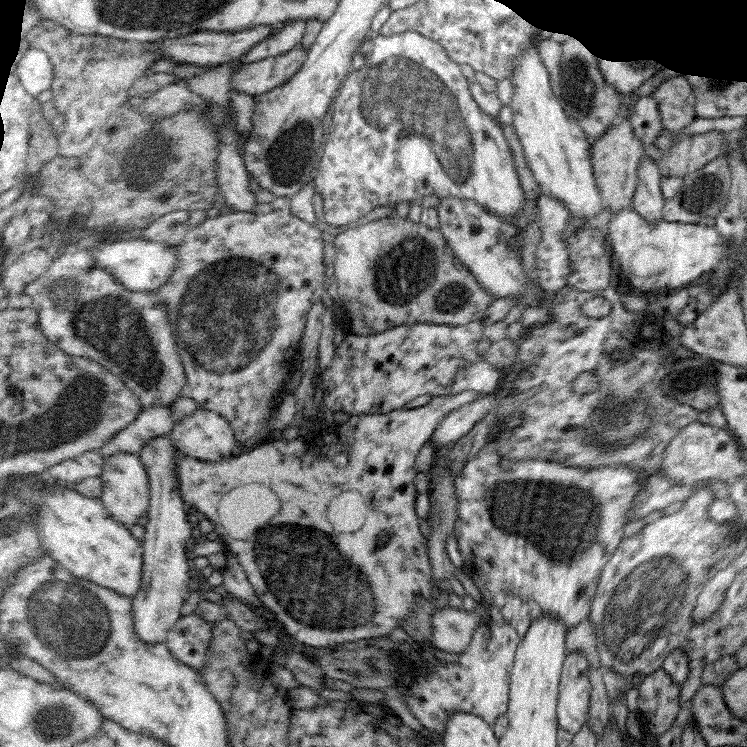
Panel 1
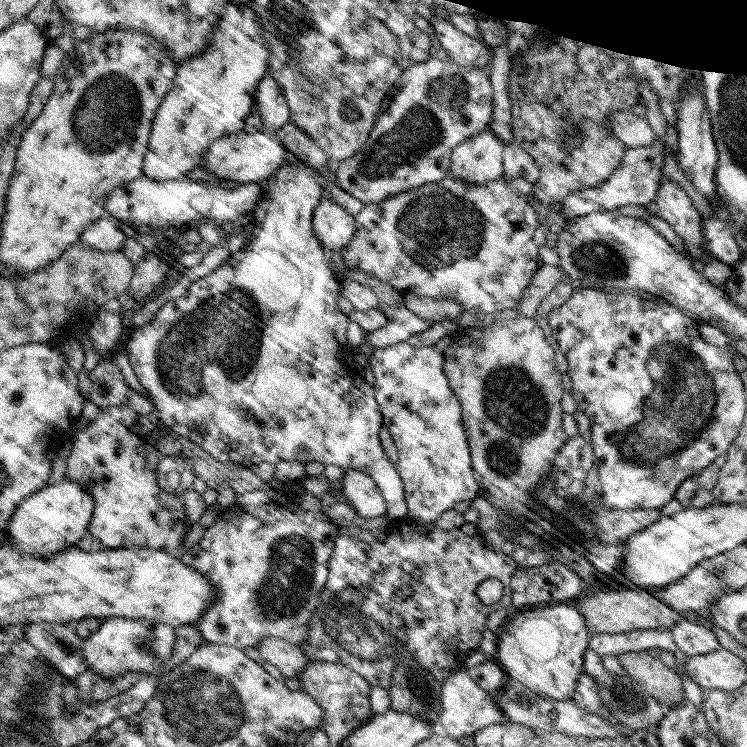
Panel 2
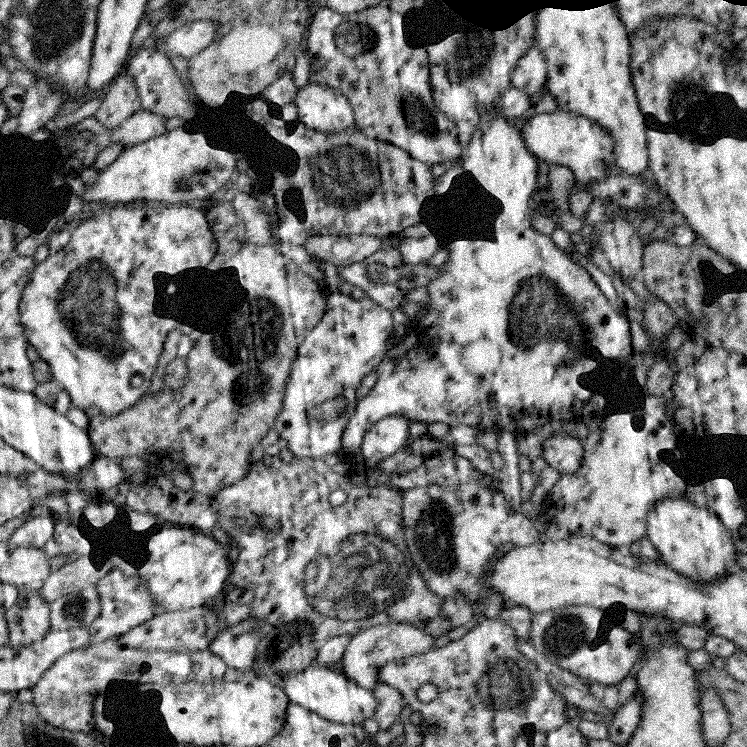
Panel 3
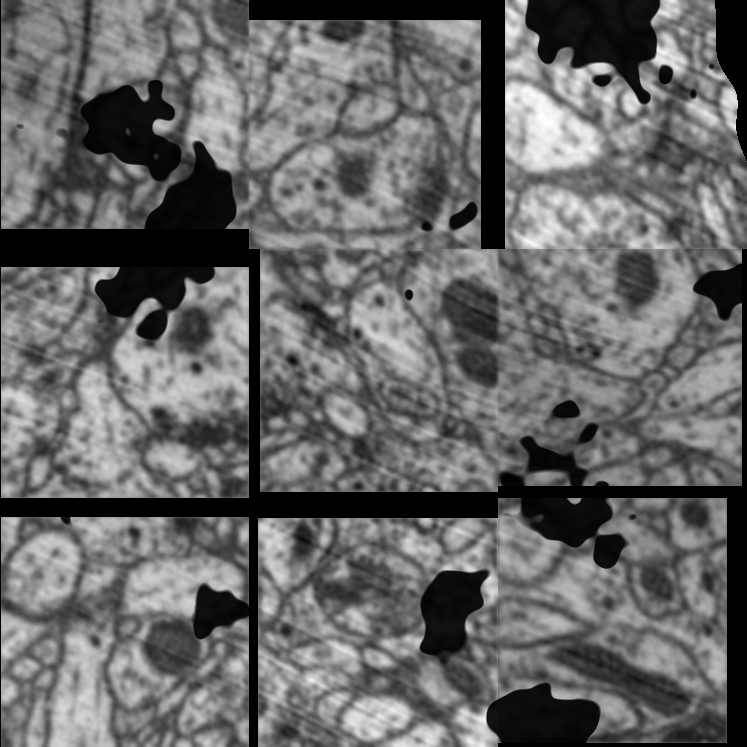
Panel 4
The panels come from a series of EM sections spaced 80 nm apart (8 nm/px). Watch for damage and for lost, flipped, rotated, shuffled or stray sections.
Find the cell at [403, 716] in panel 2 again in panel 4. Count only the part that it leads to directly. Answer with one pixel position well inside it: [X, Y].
[370, 718]

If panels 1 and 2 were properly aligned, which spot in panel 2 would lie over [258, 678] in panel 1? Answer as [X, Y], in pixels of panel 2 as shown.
[73, 311]

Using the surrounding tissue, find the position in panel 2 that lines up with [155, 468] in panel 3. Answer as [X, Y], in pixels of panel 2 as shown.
[582, 550]

